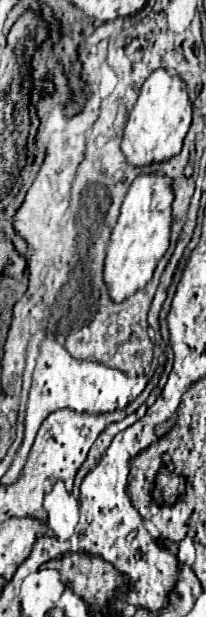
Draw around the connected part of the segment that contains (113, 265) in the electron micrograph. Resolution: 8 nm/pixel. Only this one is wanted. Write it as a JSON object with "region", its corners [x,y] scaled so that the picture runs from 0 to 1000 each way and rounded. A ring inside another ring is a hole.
{"region":[[[733,280],[733,284],[675,284],[646,293],[587,332],[587,348],[568,355],[568,365],[539,374],[500,426],[500,455],[519,465],[519,478],[558,491],[587,491],[597,485],[636,481],[655,472],[704,465],[714,455],[743,449],[772,420],[801,413],[820,400],[830,329],[840,329],[840,310],[820,287],[772,287]]]}

